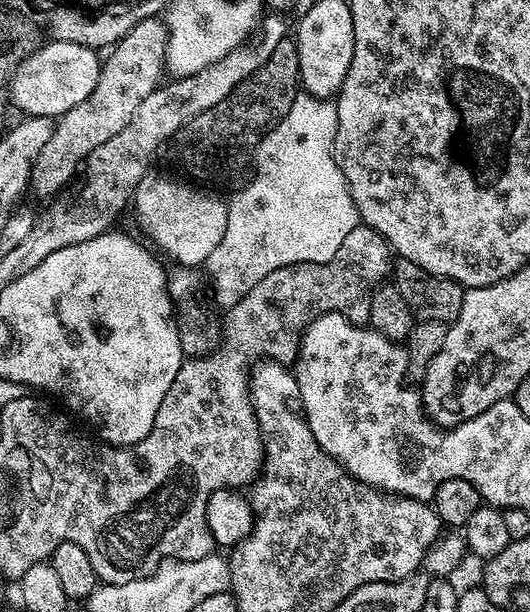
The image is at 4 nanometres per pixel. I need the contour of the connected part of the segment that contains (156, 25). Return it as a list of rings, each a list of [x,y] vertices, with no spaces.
[[[161,17],[145,18],[126,33],[120,41],[114,43],[110,54],[105,55],[102,71],[96,80],[96,88],[88,92],[88,100],[80,100],[76,108],[72,108],[57,119],[52,132],[52,140],[44,144],[44,152],[34,162],[34,170],[30,174],[30,186],[40,197],[46,198],[54,194],[74,173],[79,173],[86,157],[104,140],[112,140],[116,132],[128,128],[128,120],[136,116],[136,108],[140,103],[158,89],[163,81],[164,63],[166,60],[166,23]]]

